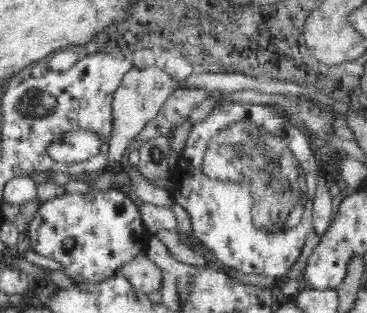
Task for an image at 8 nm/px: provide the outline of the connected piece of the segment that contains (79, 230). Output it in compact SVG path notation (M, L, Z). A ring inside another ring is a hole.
M110 185L108 190L88 191L83 196L80 192L58 194L54 198L41 202L38 212L27 230L32 249L44 257L51 258L60 266L64 276L74 283L91 281L100 283L112 279L121 273L123 266L139 253L145 252L152 236L144 227L144 220L138 204L130 198L128 189L119 185Z

